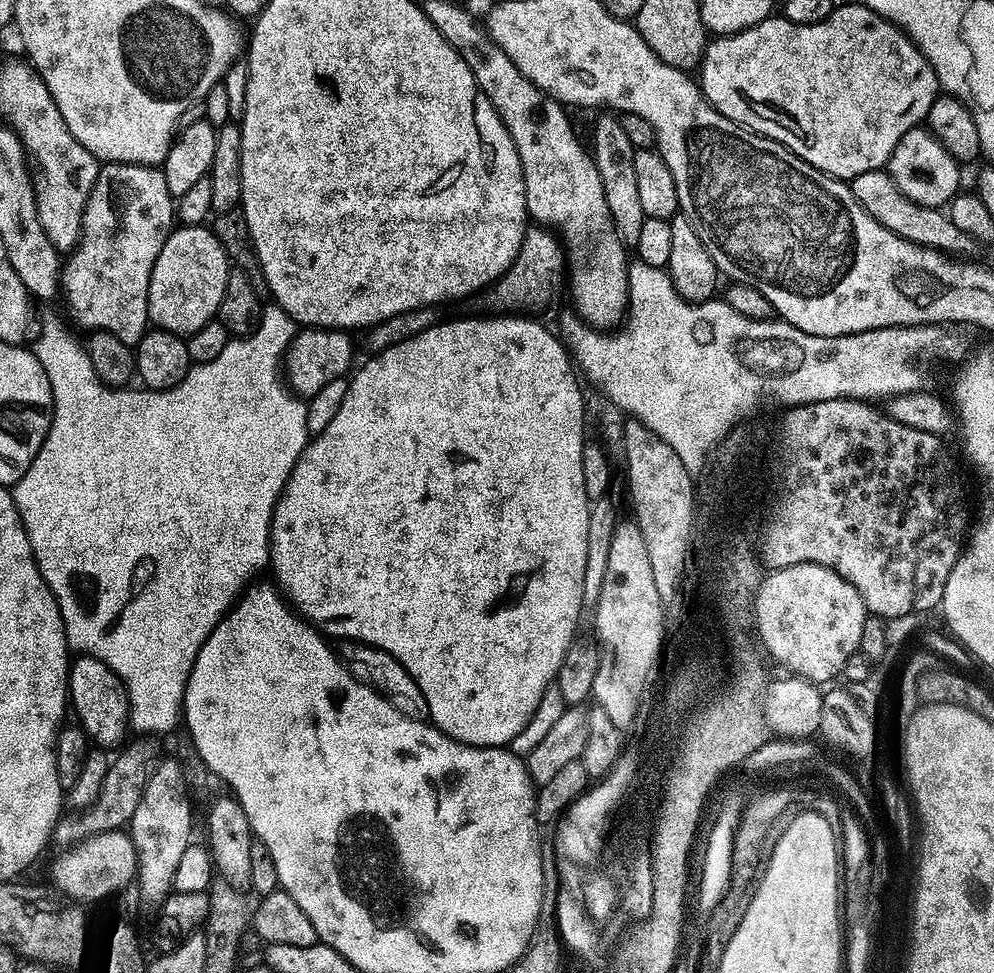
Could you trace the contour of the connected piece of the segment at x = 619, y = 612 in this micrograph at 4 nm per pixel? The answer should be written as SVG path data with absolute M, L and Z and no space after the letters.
M624 523L624 528L615 528L613 530L613 537L610 538L609 554L606 558L604 581L601 584L600 596L594 601L594 607L596 607L596 636L600 639L600 644L598 643L599 664L597 672L594 674L590 696L592 700L596 699L604 707L603 715L611 722L613 728L623 730L635 718L636 711L640 708L640 699L643 698L644 691L655 682L656 675L659 674L660 662L662 666L662 649L666 644L665 624L662 620L661 604L656 600L656 588L652 588L650 570L648 569L648 556L644 556L644 544L640 544L640 532L636 532L636 528L632 528L632 524Z

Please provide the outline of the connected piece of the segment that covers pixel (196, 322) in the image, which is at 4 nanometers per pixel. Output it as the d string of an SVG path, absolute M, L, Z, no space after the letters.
M176 226L166 238L150 274L148 318L155 327L175 336L193 336L217 319L226 290L230 261L222 242L208 226Z

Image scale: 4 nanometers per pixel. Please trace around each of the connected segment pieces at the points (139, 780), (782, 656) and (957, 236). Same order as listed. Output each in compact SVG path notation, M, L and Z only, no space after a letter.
M130 748L117 759L115 757L109 763L106 779L102 782L102 790L99 791L95 802L81 812L72 810L61 815L60 821L52 831L52 840L55 843L66 844L64 846L75 846L93 836L123 829L129 825L141 802L149 771L150 763L148 764L148 758L140 748Z
M806 563L795 564L794 566L775 569L770 572L761 583L758 582L755 593L753 595L753 621L756 629L756 633L760 642L764 645L769 657L775 662L775 660L788 668L789 673L795 674L801 679L806 679L815 684L831 683L832 678L837 678L843 673L846 661L859 651L861 644L863 643L864 627L868 623L868 611L865 604L862 602L861 595L858 594L858 590L852 583L846 582L836 571L832 571L828 567L823 567L820 564Z
M878 168L866 170L866 174L858 174L850 181L850 187L856 201L875 220L886 226L886 230L906 238L911 244L920 244L923 248L932 248L953 258L967 257L967 252L978 248L977 240L958 230L958 226L954 226L954 222L941 209L927 208L908 198L887 171Z

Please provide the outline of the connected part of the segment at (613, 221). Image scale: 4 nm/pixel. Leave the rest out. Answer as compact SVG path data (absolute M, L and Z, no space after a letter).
M608 110L601 111L600 114L596 125L592 128L590 157L596 163L598 178L602 178L604 201L608 207L608 219L611 227L616 235L622 238L625 245L635 246L638 242L638 233L642 230L642 222L646 219L642 214L634 171L634 154L637 149L630 142L626 130L622 130L619 115Z

